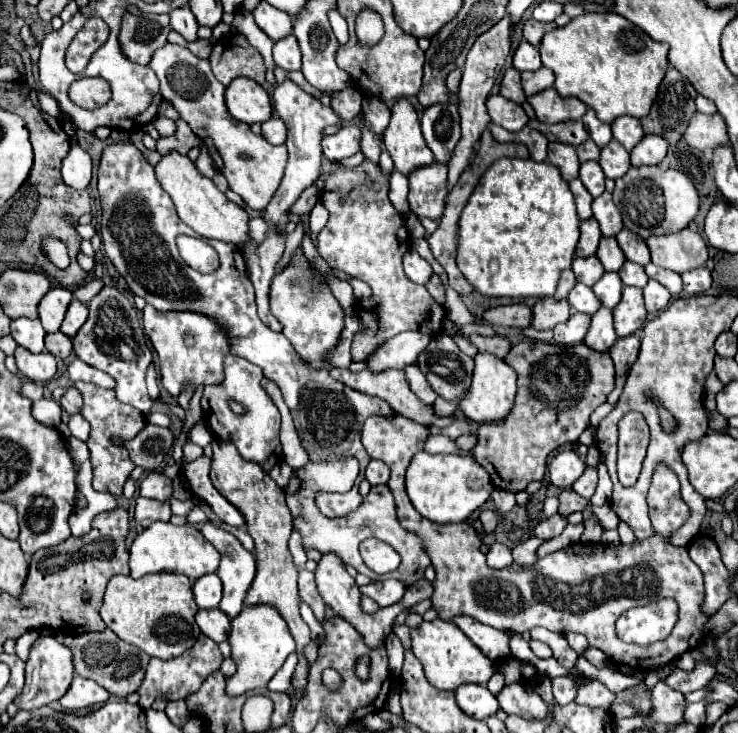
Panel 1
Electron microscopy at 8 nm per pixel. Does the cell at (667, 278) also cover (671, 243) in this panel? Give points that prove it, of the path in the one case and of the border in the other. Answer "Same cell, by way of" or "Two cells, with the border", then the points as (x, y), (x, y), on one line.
Two cells, with the border (651, 261), (660, 268), (673, 270), (674, 272), (677, 272), (681, 275)

